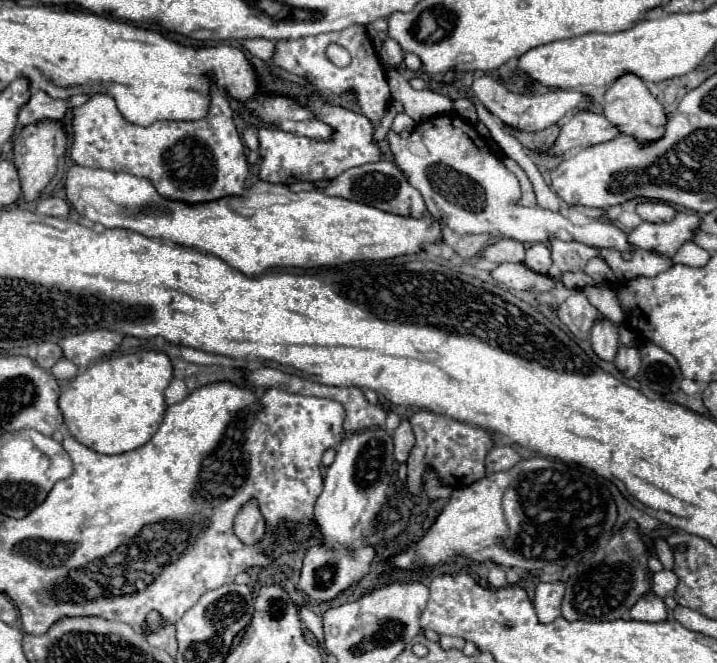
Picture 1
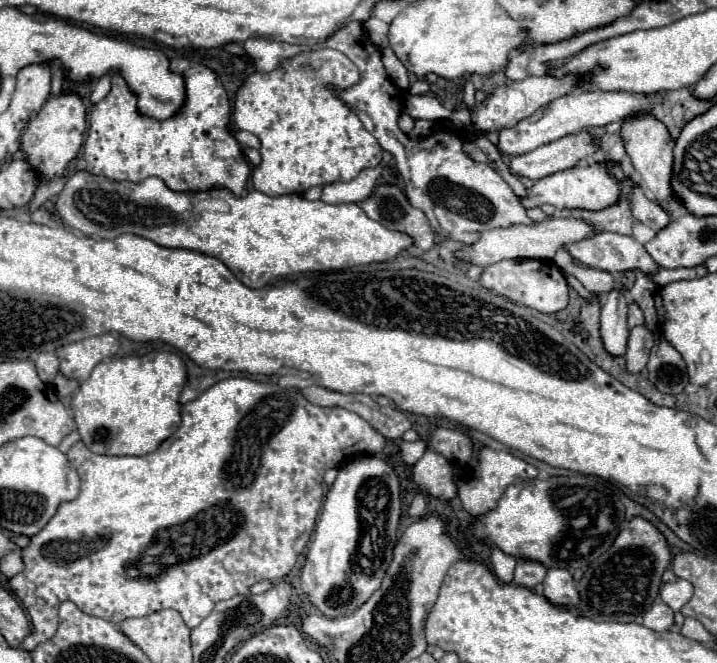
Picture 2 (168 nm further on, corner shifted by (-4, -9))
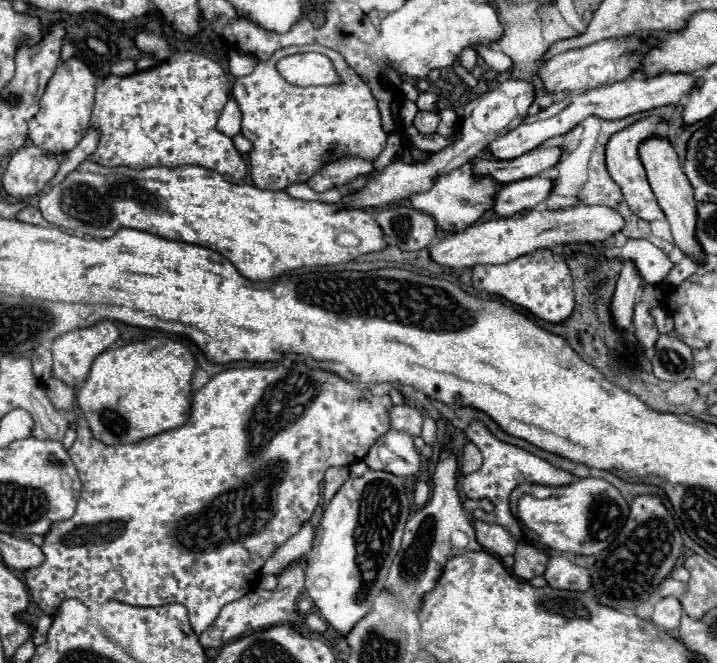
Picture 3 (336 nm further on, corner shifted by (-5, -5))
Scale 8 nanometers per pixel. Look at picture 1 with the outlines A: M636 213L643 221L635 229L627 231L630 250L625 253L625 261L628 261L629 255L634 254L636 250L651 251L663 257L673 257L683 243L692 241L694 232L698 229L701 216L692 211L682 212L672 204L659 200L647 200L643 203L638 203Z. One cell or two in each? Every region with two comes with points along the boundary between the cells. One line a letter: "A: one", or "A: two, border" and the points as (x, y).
A: two, border (679, 211), (673, 218), (667, 221), (643, 221)

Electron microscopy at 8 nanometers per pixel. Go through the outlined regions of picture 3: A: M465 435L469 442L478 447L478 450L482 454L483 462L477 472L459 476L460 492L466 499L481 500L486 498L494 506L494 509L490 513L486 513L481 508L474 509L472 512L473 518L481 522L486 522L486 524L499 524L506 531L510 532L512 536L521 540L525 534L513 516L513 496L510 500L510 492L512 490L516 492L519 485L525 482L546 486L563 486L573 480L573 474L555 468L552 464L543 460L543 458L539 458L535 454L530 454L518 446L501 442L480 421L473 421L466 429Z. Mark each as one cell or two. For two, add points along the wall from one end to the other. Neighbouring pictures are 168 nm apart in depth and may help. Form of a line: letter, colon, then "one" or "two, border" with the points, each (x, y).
A: one

